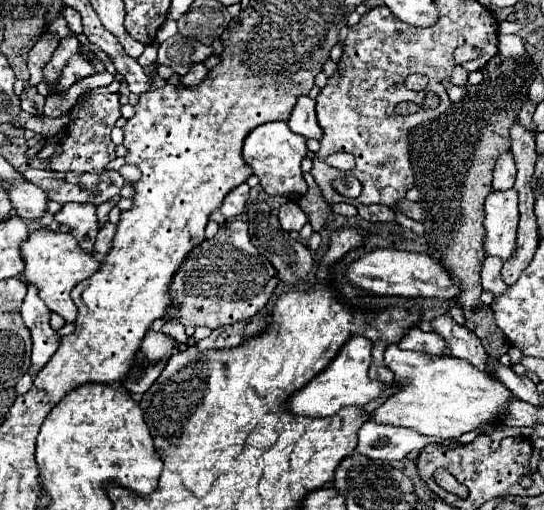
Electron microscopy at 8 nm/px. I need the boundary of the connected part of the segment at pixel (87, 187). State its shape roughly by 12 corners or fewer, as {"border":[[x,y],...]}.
{"border":[[118,171],[56,173],[24,179],[58,203],[100,205],[118,197]]}

